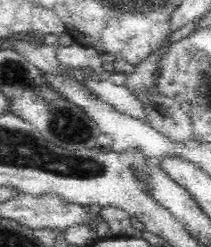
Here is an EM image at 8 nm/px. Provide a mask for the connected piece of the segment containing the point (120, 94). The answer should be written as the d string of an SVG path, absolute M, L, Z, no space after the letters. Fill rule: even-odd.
M94 80L89 82L89 88L103 101L110 103L119 113L131 114L143 120L141 104L133 96L130 89L124 85L115 85L110 80Z

